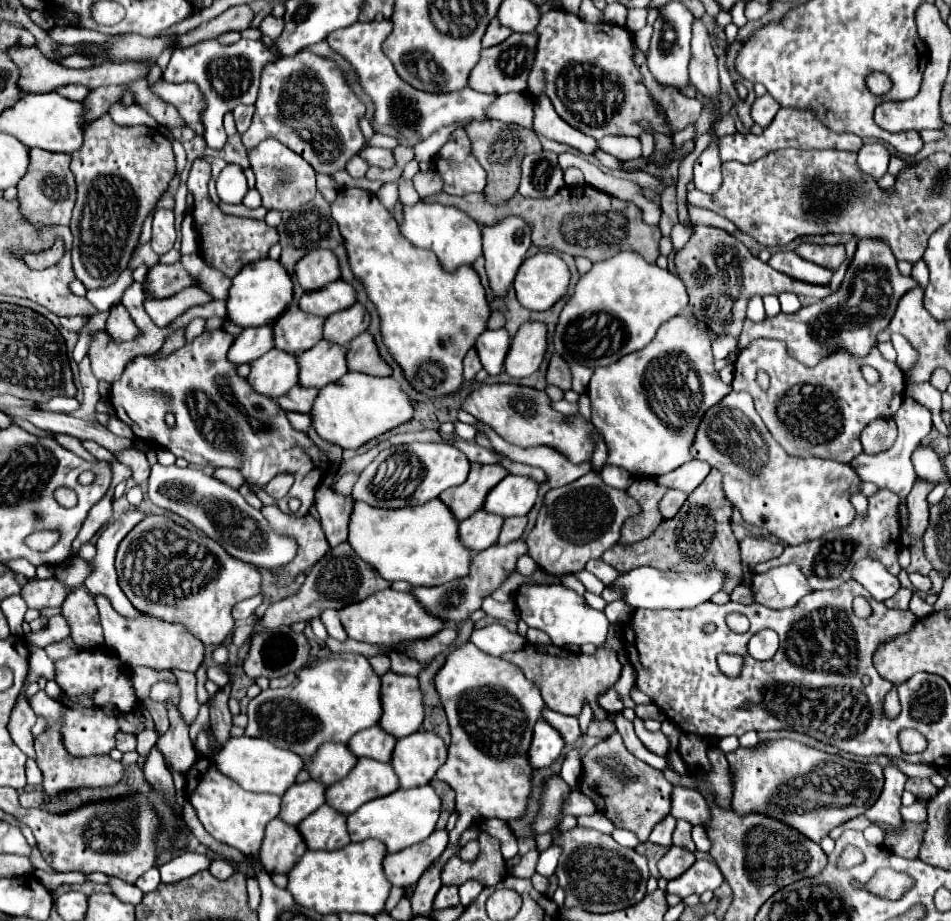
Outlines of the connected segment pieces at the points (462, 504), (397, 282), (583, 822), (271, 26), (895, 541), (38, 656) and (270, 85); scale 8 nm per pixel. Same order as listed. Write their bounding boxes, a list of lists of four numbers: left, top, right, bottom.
[[439,463,507,521],[331,189,489,397],[577,813,615,835],[259,15,283,39],[754,489,901,589],[25,643,55,685],[243,49,365,175]]

